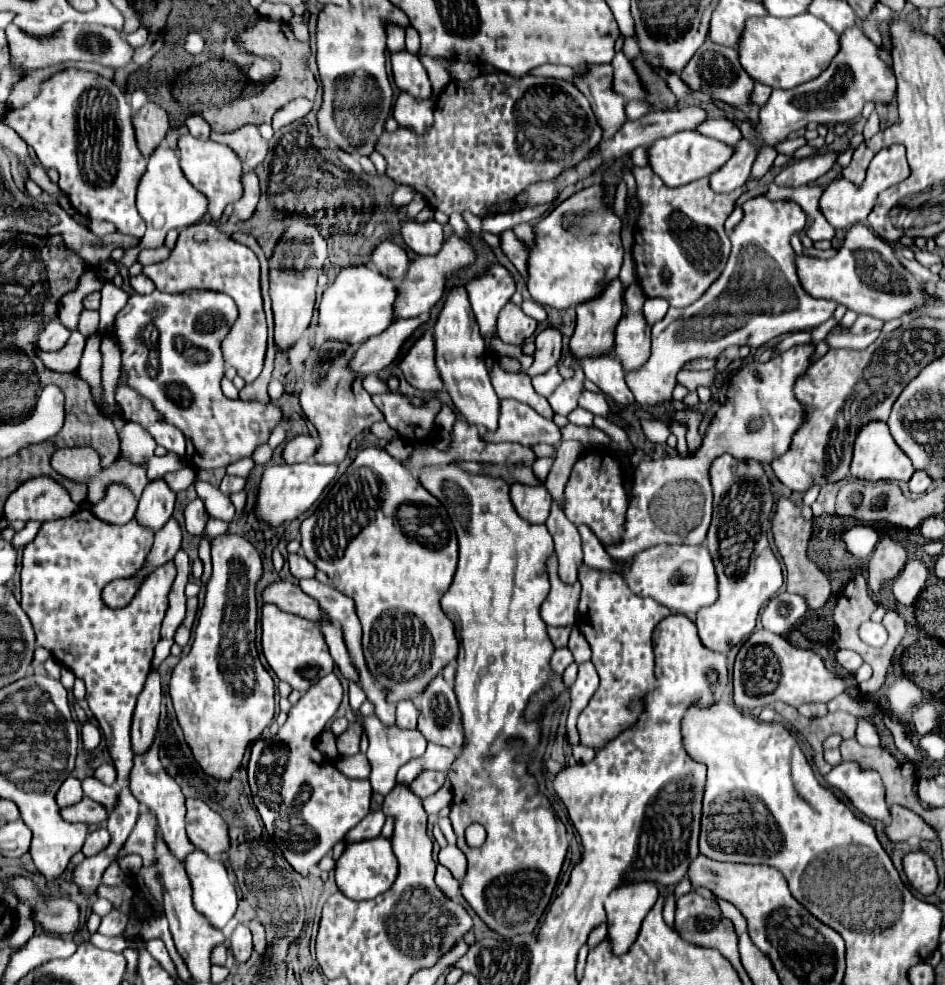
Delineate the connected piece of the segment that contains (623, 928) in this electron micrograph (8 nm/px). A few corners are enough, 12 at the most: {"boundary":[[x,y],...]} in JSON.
{"boundary":[[654,883],[624,885],[606,901],[608,941],[628,953],[656,903]]}

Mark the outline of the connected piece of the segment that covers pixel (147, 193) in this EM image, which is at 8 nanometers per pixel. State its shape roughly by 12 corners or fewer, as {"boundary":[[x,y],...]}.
{"boundary":[[160,145],[138,185],[140,247],[206,215],[206,197]]}

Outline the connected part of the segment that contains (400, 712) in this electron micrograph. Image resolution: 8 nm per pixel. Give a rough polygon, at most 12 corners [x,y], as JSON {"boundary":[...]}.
{"boundary":[[412,701],[396,705],[396,725],[414,729],[418,709]]}

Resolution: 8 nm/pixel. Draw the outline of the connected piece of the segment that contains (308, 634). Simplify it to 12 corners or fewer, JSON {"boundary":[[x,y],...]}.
{"boundary":[[262,607],[262,653],[306,691],[334,669],[318,625]]}

